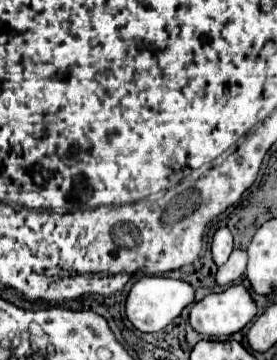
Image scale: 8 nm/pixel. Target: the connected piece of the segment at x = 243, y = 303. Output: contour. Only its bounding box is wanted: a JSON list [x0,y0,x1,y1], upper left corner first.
[190,285,256,339]

